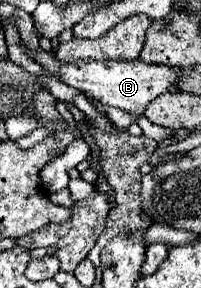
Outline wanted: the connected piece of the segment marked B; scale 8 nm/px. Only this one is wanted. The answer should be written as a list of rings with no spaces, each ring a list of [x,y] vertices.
[[[26,50],[38,64],[42,64],[44,68],[48,68],[50,72],[56,72],[60,76],[60,80],[76,90],[88,92],[90,96],[94,96],[96,100],[100,100],[102,104],[120,108],[128,114],[136,116],[138,126],[144,130],[144,134],[156,142],[172,142],[172,136],[176,134],[176,130],[170,128],[162,128],[156,126],[152,122],[148,122],[148,118],[144,118],[144,110],[148,106],[148,102],[152,102],[152,98],[158,98],[160,94],[168,92],[170,86],[176,82],[178,72],[174,68],[168,66],[158,66],[158,64],[146,64],[142,60],[134,60],[134,62],[94,62],[94,60],[78,60],[72,64],[60,64],[52,52],[46,50]]]

